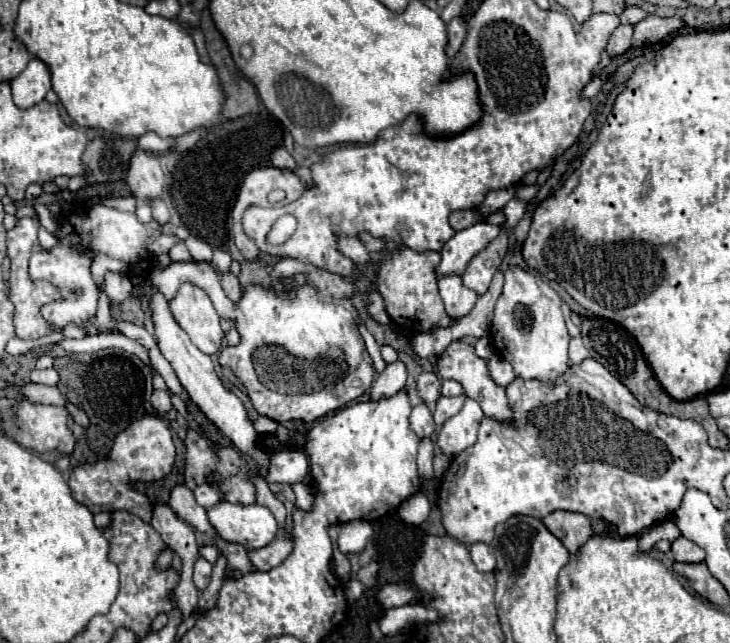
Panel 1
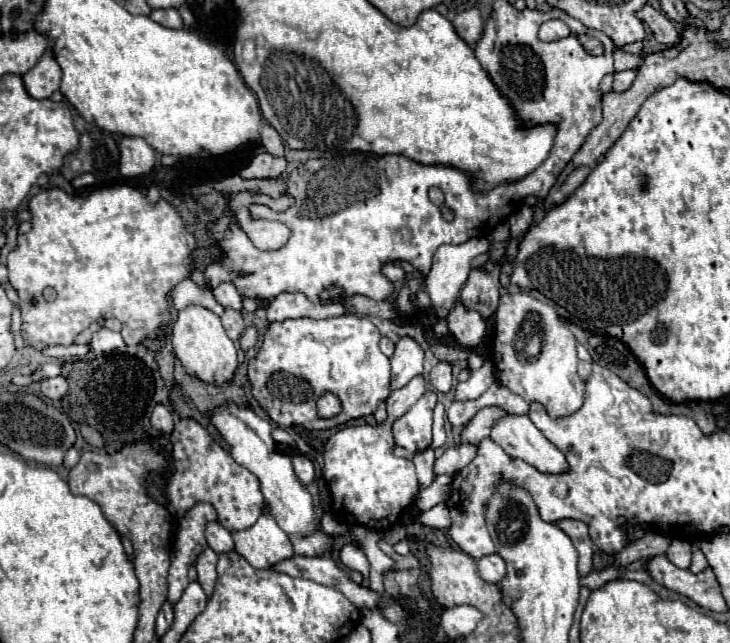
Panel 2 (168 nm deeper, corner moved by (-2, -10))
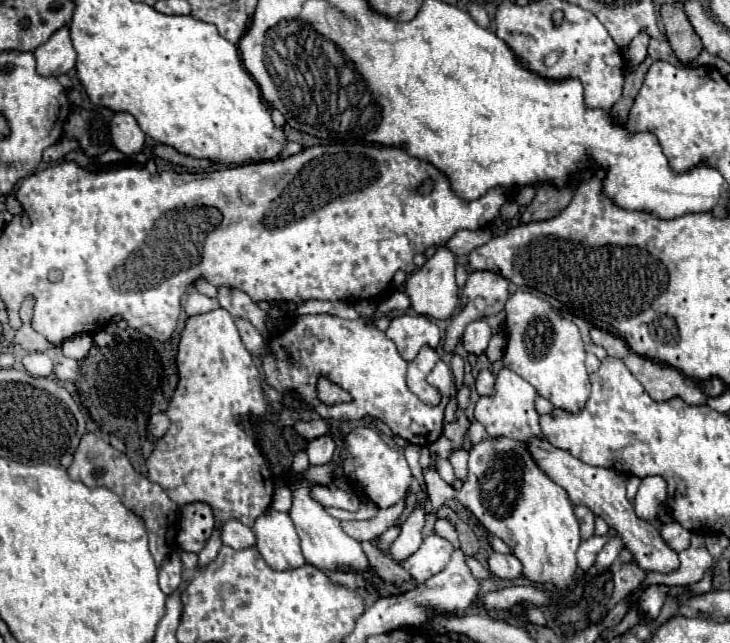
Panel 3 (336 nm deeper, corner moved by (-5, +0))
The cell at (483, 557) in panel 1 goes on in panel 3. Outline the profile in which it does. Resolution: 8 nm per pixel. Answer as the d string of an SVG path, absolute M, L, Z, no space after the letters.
M492 552L488 556L488 566L490 566L492 574L496 574L498 578L504 578L504 580L516 580L522 576L522 564L512 554Z

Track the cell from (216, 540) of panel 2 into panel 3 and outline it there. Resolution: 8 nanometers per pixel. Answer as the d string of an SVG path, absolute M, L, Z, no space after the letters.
M226 520L220 528L220 538L226 546L232 546L234 550L250 548L256 542L252 530L248 526L244 526L242 522L238 522L238 520Z

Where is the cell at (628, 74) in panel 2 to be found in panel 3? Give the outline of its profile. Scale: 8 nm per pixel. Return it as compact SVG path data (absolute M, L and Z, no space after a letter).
M640 32L640 34L630 42L630 50L628 50L628 54L626 54L626 64L628 64L630 68L634 68L634 66L638 66L638 64L644 62L648 40L650 40L650 36L644 34L644 32Z

